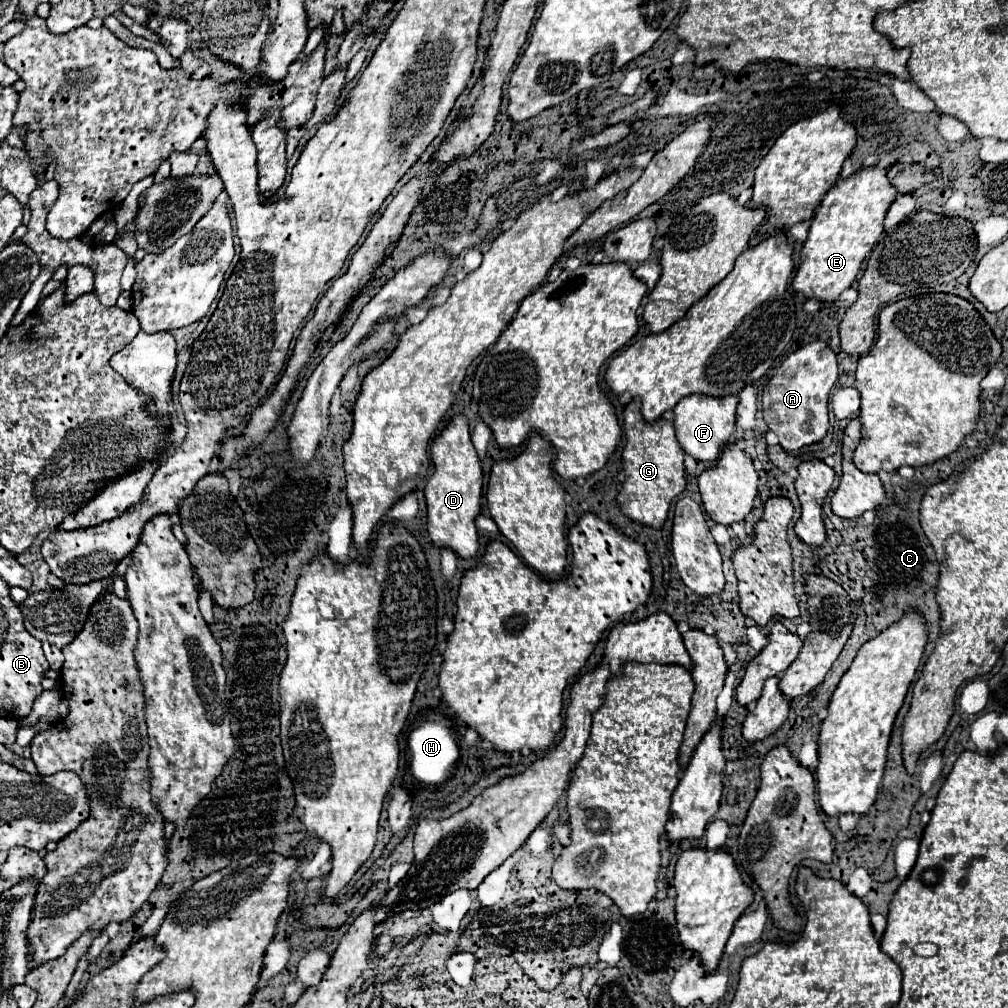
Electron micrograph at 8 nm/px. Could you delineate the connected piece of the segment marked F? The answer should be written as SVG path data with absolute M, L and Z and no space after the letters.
M688 395L688 399L682 399L676 407L676 437L686 453L690 453L700 463L714 463L720 455L720 449L724 443L732 437L736 429L736 407L738 407L738 395L724 395L720 399L712 395Z

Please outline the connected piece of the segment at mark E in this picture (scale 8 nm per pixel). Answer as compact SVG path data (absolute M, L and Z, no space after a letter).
M860 167L850 177L840 179L830 187L814 213L808 239L800 253L802 263L792 281L796 291L826 303L836 301L840 293L854 283L864 257L872 251L876 239L884 231L884 217L898 195L886 173L888 167Z

